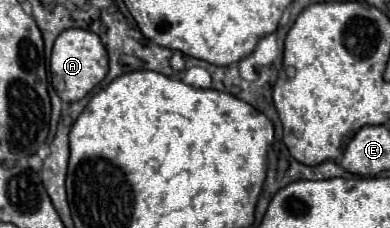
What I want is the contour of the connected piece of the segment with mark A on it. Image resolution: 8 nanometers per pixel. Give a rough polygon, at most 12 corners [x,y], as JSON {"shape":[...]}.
{"shape":[[58,35],[52,85],[66,103],[86,97],[108,73],[100,37]]}

